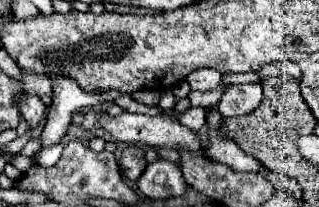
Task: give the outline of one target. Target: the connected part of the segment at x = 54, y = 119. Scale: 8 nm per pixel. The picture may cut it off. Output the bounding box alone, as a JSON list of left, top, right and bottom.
[42,76,96,146]

